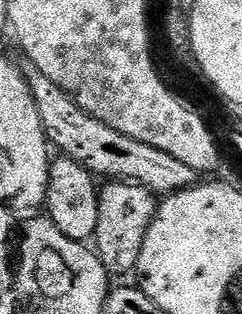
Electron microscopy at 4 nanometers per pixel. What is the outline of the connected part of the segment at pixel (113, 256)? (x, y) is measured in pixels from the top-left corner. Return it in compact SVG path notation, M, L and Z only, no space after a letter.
M118 180L108 181L104 186L107 187L99 190L93 249L98 254L101 264L107 269L108 275L127 274L130 270L132 273L138 267L147 229L155 218L157 202L152 191L143 186Z

